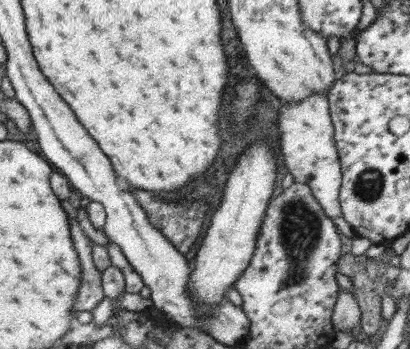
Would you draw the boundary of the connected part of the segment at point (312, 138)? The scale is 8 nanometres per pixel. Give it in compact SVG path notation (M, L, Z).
M328 89L323 94L311 94L303 99L299 104L283 104L279 106L277 112L277 150L283 158L283 164L287 173L291 174L294 182L306 184L324 210L327 218L335 224L335 227L347 238L355 238L345 219L342 217L338 203L338 190L340 185L339 157L333 139L333 128L329 118L327 104Z

